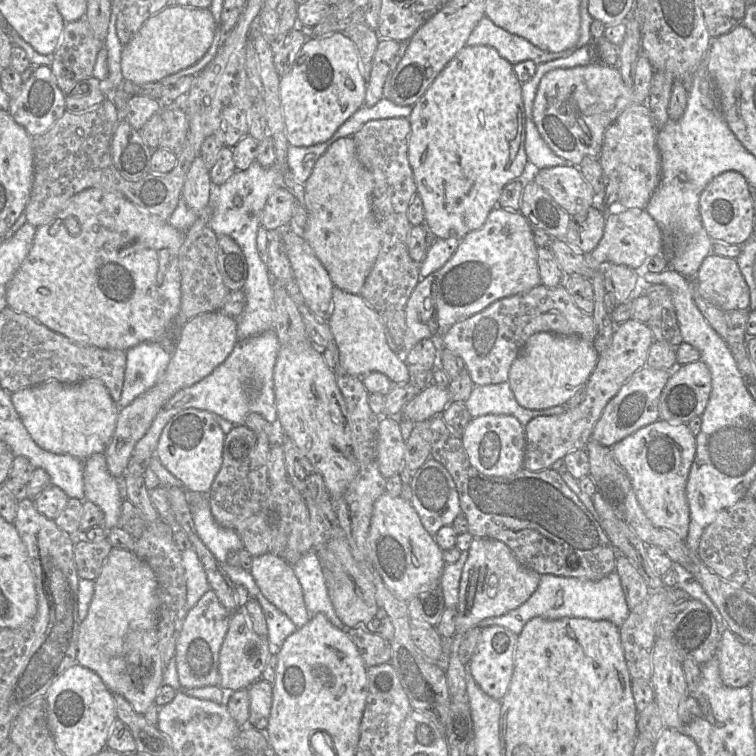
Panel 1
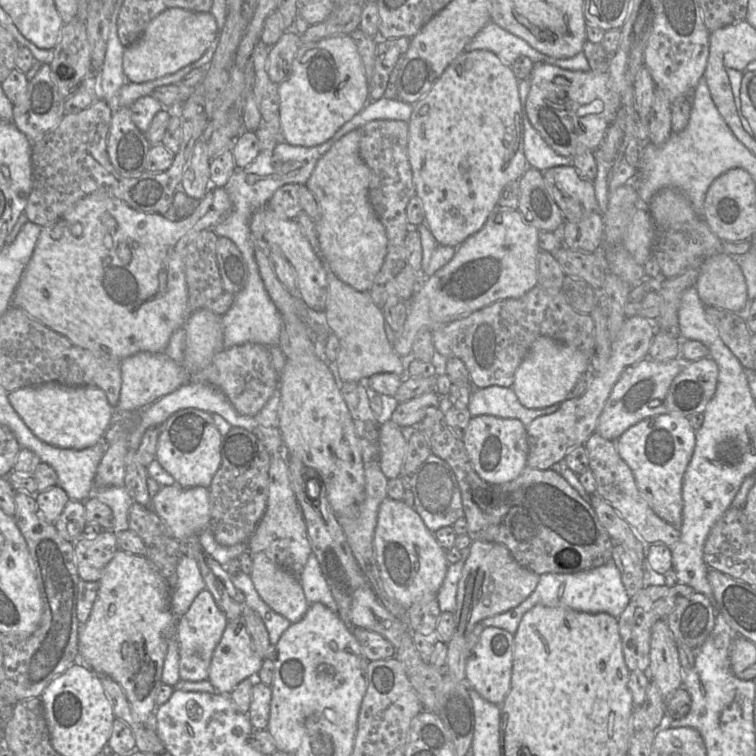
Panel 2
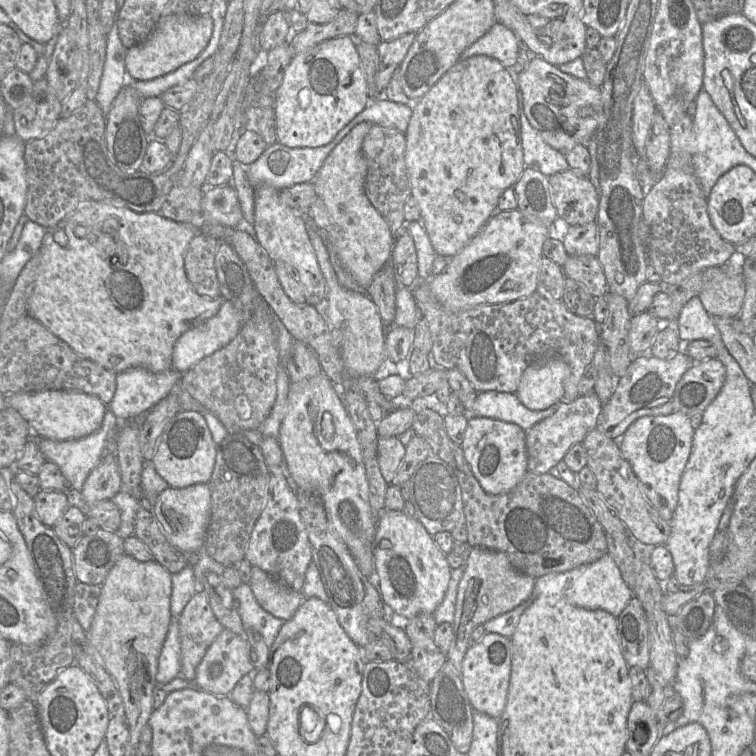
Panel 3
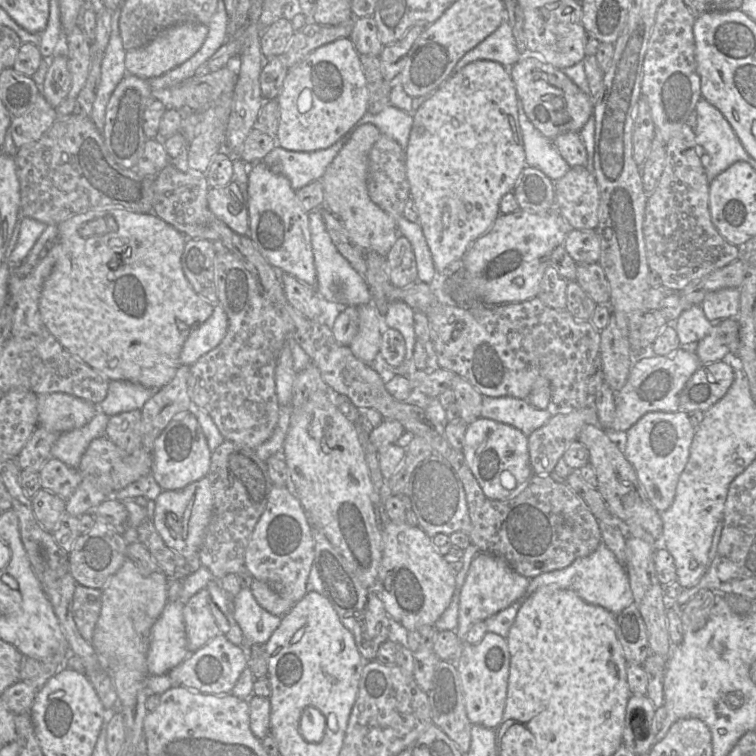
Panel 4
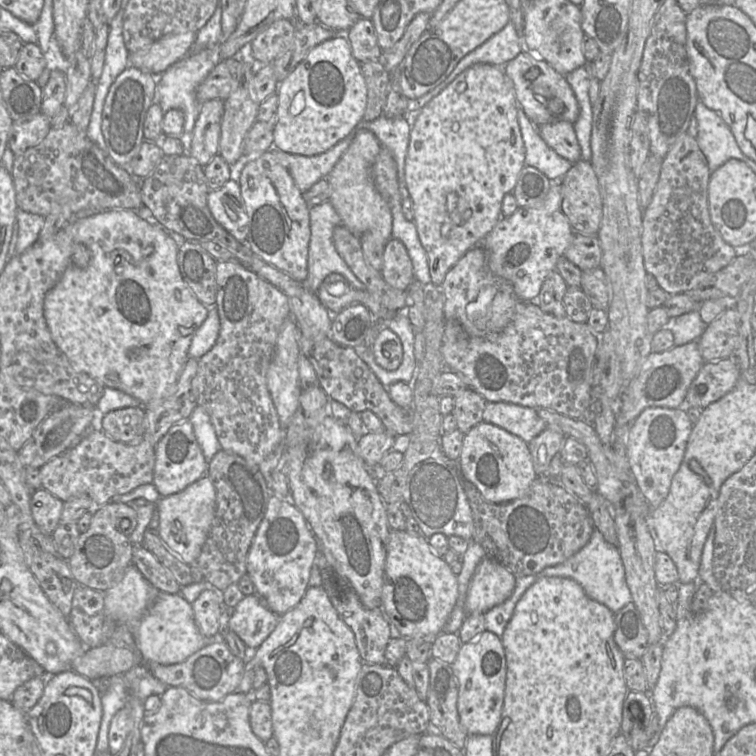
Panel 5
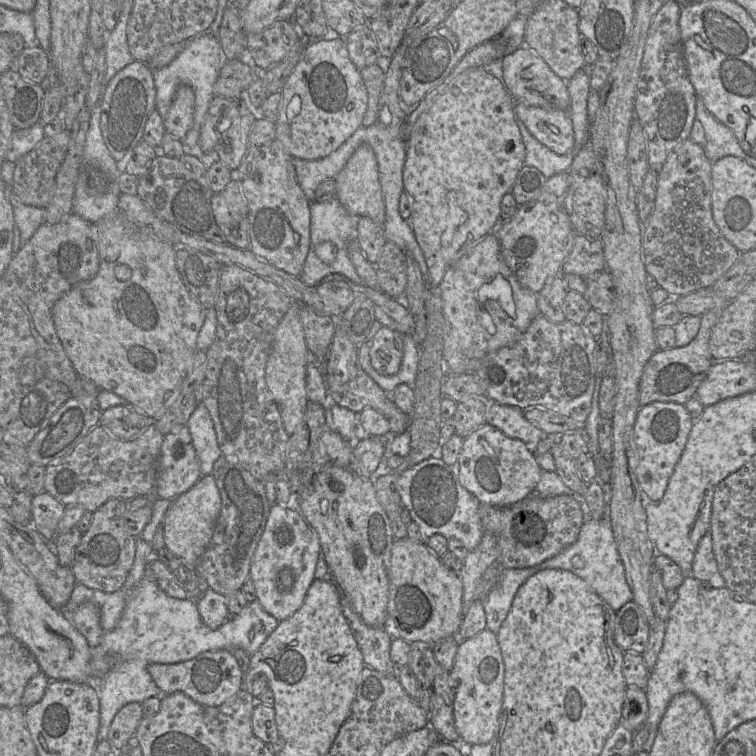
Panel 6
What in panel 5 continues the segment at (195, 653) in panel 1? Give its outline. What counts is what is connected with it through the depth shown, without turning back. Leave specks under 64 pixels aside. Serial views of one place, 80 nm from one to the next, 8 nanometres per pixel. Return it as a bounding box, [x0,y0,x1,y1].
[191,589,226,638]

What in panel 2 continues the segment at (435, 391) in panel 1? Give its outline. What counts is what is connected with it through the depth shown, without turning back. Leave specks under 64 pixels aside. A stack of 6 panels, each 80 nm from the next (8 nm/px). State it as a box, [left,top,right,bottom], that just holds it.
[391,391,440,427]

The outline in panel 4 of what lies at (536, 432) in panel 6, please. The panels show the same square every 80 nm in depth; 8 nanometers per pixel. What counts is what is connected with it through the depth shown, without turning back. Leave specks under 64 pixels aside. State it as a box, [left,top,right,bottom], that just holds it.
[481,396,552,437]

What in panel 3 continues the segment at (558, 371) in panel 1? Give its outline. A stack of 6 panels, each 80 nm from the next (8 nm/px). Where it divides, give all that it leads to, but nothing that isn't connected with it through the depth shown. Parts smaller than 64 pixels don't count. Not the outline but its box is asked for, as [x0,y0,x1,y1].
[517,357,570,410]

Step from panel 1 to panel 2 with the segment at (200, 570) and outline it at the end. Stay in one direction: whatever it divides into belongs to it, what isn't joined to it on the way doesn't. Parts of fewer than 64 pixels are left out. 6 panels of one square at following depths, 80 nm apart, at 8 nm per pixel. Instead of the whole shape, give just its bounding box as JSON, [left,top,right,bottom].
[171,555,206,617]

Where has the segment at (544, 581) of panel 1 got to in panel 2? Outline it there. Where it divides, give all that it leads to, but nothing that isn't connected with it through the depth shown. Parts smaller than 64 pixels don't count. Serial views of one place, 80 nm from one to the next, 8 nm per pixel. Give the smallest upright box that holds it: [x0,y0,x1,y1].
[480,559,630,635]

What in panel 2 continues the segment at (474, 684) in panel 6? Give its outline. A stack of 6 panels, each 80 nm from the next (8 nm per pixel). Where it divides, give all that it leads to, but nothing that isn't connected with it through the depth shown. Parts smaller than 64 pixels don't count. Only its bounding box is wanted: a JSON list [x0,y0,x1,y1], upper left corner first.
[466,627,513,705]

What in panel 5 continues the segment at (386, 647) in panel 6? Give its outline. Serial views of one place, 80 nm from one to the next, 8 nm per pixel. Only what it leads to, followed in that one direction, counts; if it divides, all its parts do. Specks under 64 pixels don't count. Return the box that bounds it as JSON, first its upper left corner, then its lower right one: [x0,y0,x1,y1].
[315,550,391,665]

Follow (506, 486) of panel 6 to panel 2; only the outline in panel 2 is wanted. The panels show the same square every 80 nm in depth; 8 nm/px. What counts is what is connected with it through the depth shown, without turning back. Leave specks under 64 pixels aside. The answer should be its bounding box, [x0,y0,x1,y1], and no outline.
[463,415,527,483]

